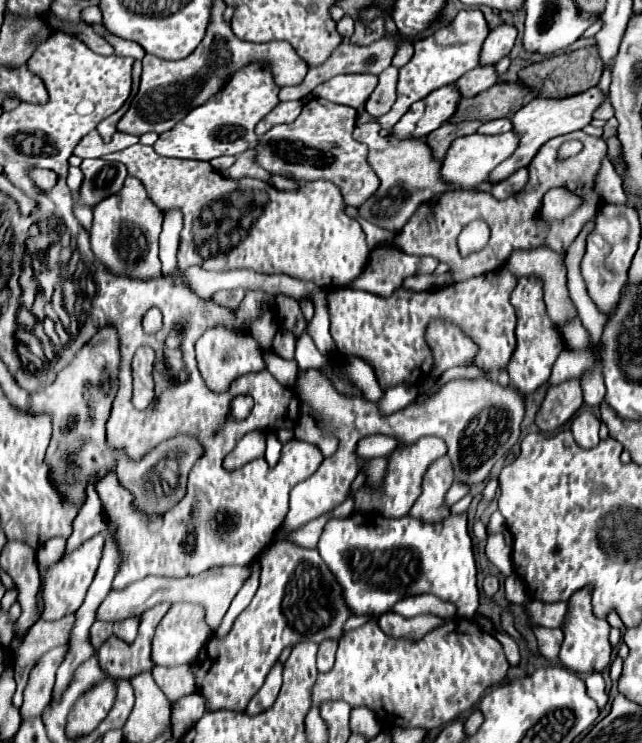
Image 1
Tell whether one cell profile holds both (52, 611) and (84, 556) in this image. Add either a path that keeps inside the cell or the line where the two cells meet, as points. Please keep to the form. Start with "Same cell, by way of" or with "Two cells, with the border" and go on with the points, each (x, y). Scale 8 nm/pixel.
Same cell, by way of (51, 593)

